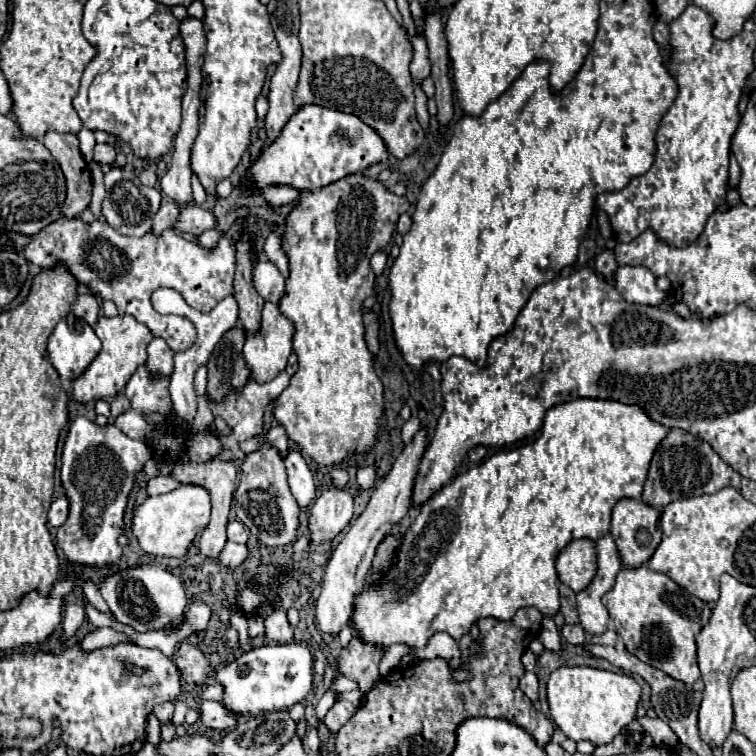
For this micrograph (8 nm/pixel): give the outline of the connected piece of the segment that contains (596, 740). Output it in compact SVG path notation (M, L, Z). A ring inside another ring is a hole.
M560 667L548 681L548 703L554 723L572 741L590 741L594 747L610 743L616 733L636 719L640 685L624 675L592 667Z

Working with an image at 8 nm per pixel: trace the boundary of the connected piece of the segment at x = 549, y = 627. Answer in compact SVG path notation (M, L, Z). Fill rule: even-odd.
M546 617L542 621L542 631L540 631L540 639L538 639L546 649L550 651L560 651L562 643L560 643L560 633L552 621L552 617Z

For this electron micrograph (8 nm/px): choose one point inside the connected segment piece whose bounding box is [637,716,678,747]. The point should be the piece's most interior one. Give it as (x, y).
(663, 736)

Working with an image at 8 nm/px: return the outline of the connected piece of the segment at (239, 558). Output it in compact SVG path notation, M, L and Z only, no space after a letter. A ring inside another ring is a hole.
M226 543L224 551L220 553L220 565L226 567L238 567L240 563L244 563L248 557L248 549L246 545L238 545L238 543Z

